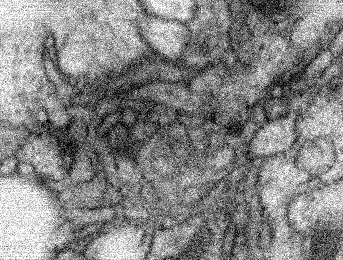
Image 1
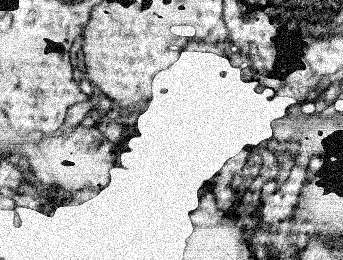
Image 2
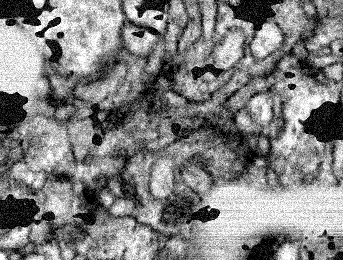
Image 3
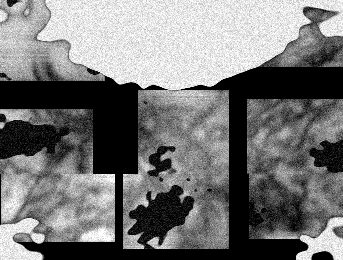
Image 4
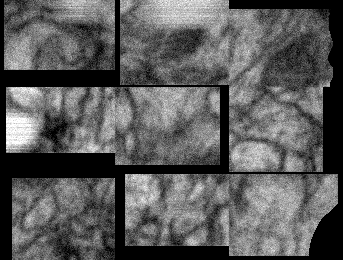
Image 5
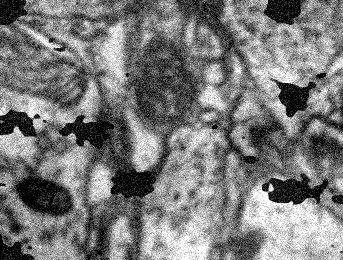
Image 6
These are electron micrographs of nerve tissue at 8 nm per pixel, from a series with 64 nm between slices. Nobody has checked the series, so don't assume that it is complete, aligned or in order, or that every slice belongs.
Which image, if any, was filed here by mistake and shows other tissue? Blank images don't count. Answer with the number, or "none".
6

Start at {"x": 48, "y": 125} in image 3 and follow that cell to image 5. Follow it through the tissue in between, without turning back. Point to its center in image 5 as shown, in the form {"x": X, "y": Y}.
{"x": 142, "y": 192}

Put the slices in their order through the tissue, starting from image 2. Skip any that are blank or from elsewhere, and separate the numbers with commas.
2, 4, 1, 5, 3

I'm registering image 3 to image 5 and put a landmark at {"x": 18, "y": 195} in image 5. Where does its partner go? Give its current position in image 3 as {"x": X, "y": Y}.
{"x": 231, "y": 24}

